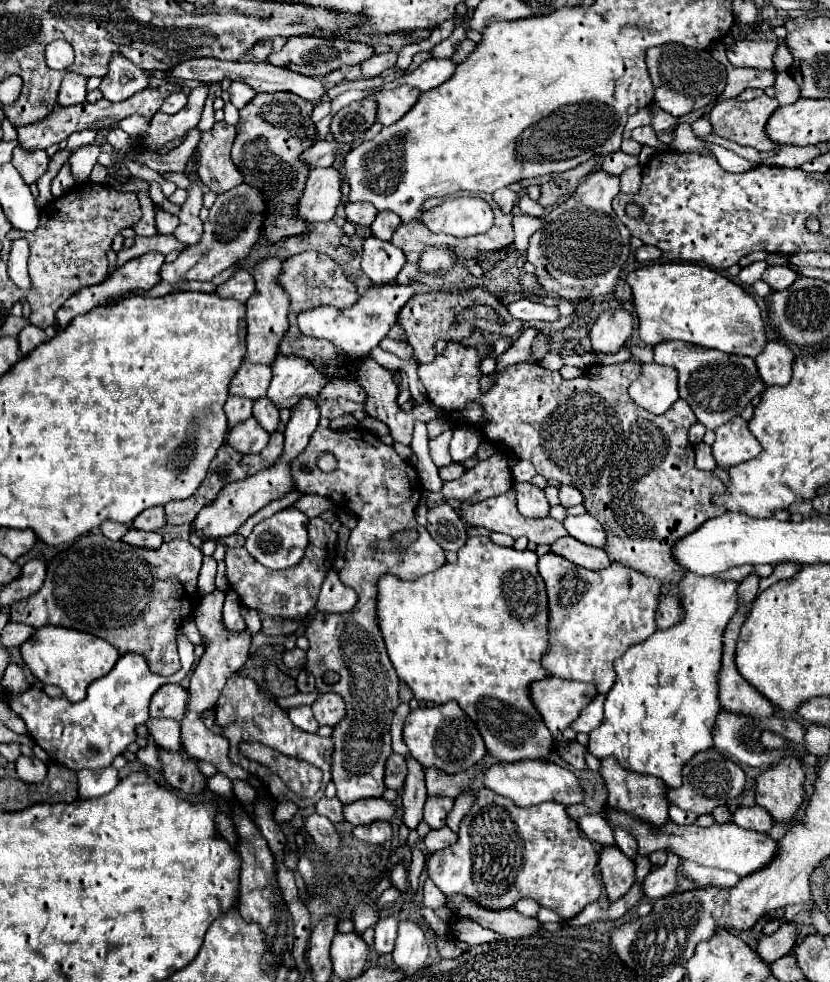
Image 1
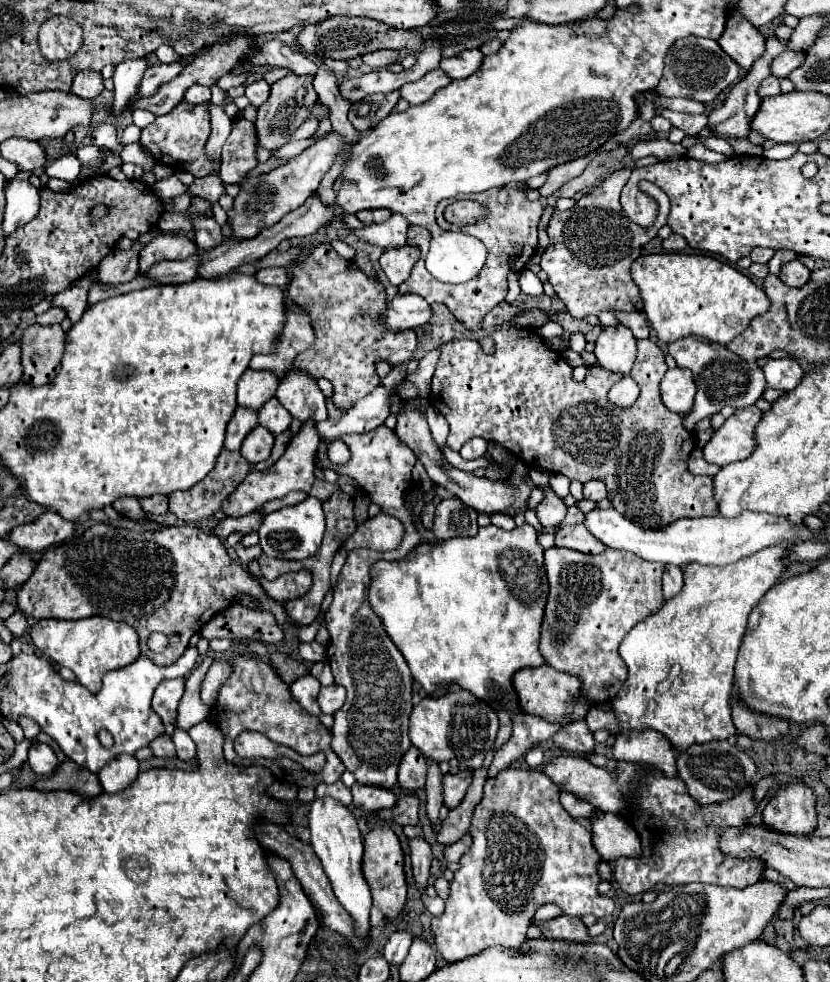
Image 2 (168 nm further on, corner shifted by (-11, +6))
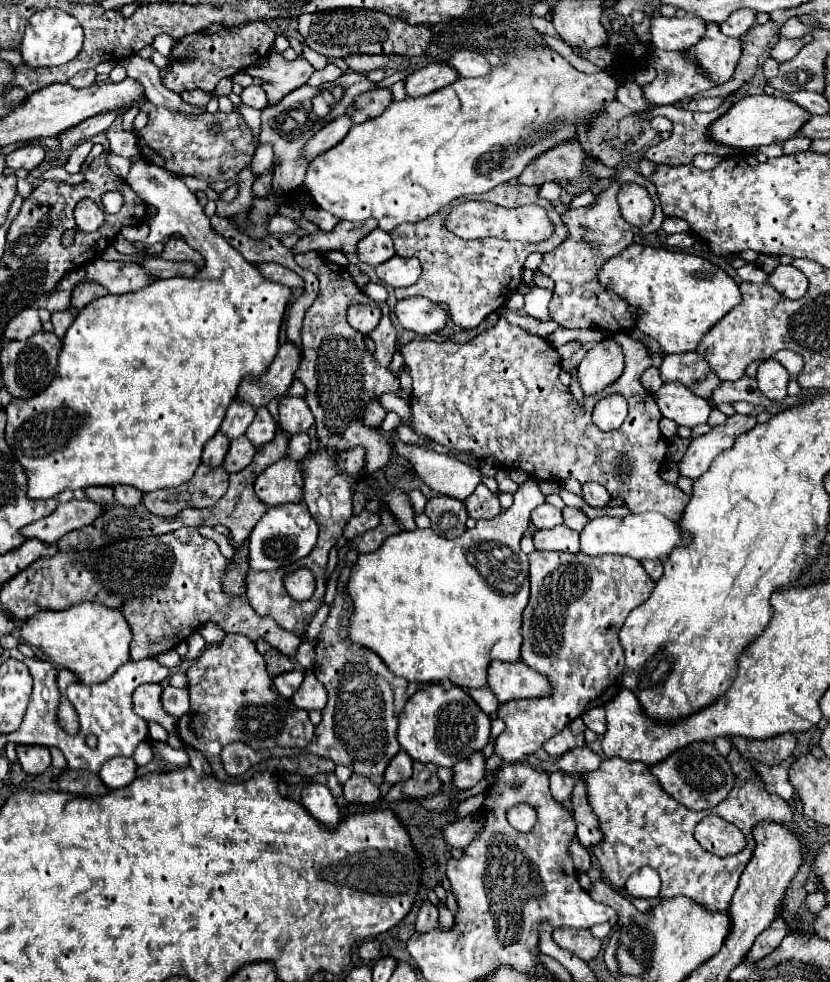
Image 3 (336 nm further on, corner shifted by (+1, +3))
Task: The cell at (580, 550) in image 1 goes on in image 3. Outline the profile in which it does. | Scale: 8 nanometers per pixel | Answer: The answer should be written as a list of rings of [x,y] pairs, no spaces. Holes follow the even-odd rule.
[[[556,525],[552,529],[542,529],[534,533],[534,545],[540,551],[568,551],[580,553],[578,531],[568,529],[566,525]]]

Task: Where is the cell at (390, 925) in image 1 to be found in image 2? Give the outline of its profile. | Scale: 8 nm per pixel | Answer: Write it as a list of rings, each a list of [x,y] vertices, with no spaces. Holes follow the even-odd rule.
[[[394,932],[384,946],[384,958],[388,960],[388,964],[400,966],[404,962],[404,958],[408,956],[410,944],[412,944],[410,932]]]

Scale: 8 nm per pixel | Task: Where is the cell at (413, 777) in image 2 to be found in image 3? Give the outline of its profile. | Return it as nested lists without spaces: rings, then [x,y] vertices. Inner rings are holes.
[[[400,751],[392,761],[390,765],[386,767],[386,773],[384,773],[384,779],[394,785],[398,781],[408,781],[410,779],[410,773],[412,773],[412,759],[408,753]]]

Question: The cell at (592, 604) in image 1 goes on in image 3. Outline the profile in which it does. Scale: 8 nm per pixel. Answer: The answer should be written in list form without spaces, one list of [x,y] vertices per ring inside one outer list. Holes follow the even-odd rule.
[[[534,551],[530,553],[530,589],[530,603],[522,617],[522,661],[550,679],[552,695],[548,699],[510,701],[500,705],[498,717],[506,723],[506,729],[496,739],[494,755],[504,763],[520,761],[522,757],[536,753],[544,741],[560,733],[572,719],[592,707],[606,705],[606,701],[618,695],[618,683],[624,669],[624,653],[618,649],[618,631],[628,613],[650,597],[654,581],[648,577],[642,563],[632,557]]]

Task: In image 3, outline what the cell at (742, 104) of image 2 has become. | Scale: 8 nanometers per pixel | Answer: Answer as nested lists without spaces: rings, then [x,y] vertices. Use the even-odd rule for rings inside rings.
[[[728,97],[724,101],[724,105],[716,111],[710,111],[710,113],[692,113],[692,111],[682,111],[682,109],[674,109],[674,105],[656,105],[654,109],[646,111],[642,117],[656,117],[656,115],[662,115],[662,117],[668,117],[674,125],[672,129],[672,135],[670,139],[654,145],[654,147],[648,147],[644,157],[652,163],[664,163],[664,165],[688,165],[692,161],[692,157],[696,153],[714,153],[714,155],[720,155],[720,157],[726,157],[726,155],[736,155],[740,153],[738,149],[730,149],[728,145],[718,145],[714,143],[714,139],[710,137],[710,125],[716,121],[716,117],[722,117],[730,107],[734,105],[734,97]]]

